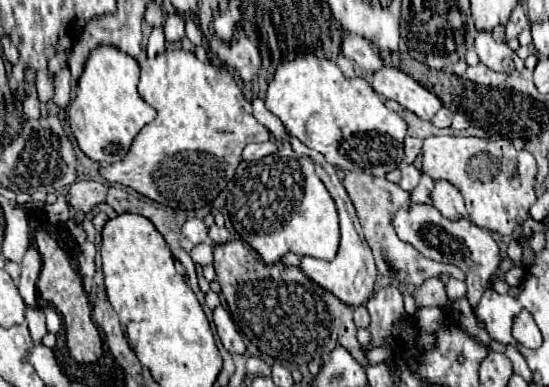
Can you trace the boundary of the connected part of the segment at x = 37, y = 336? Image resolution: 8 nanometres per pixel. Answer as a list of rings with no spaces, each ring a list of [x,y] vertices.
[[[38,308],[38,312],[26,312],[26,320],[28,320],[28,326],[30,326],[30,336],[34,340],[34,344],[42,344],[42,338],[46,336],[46,322],[44,322],[44,314],[42,310]]]

